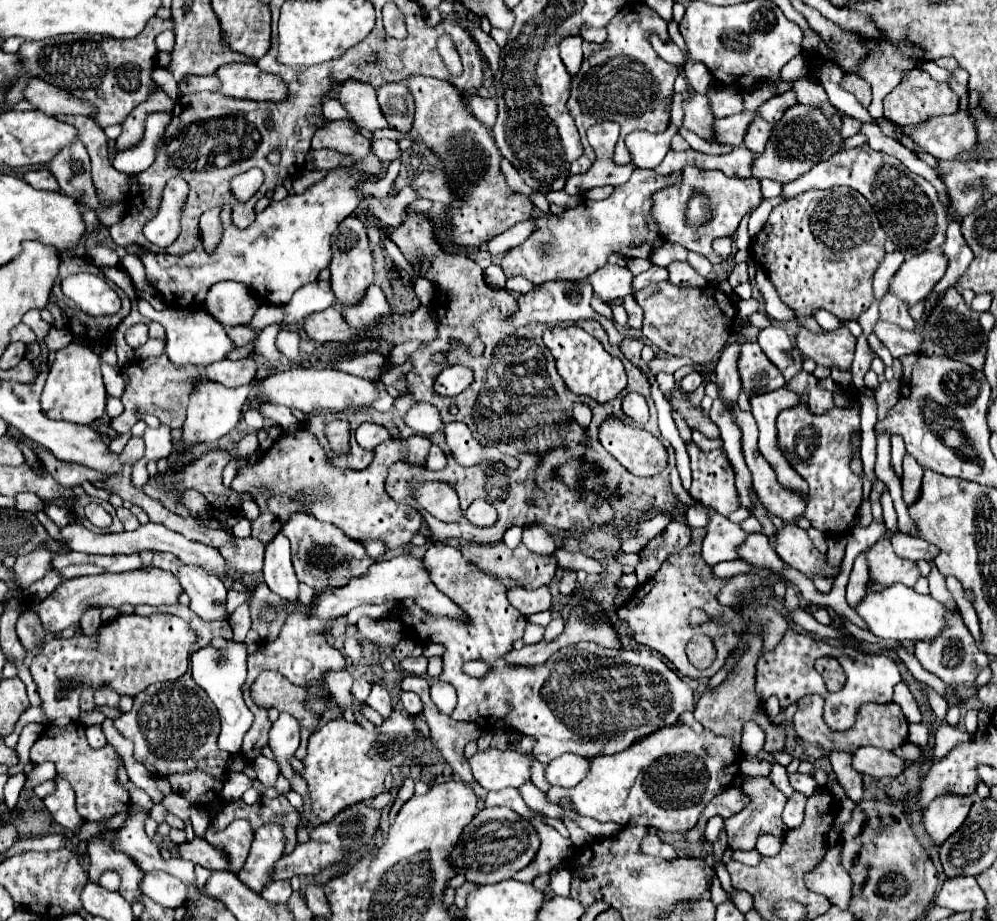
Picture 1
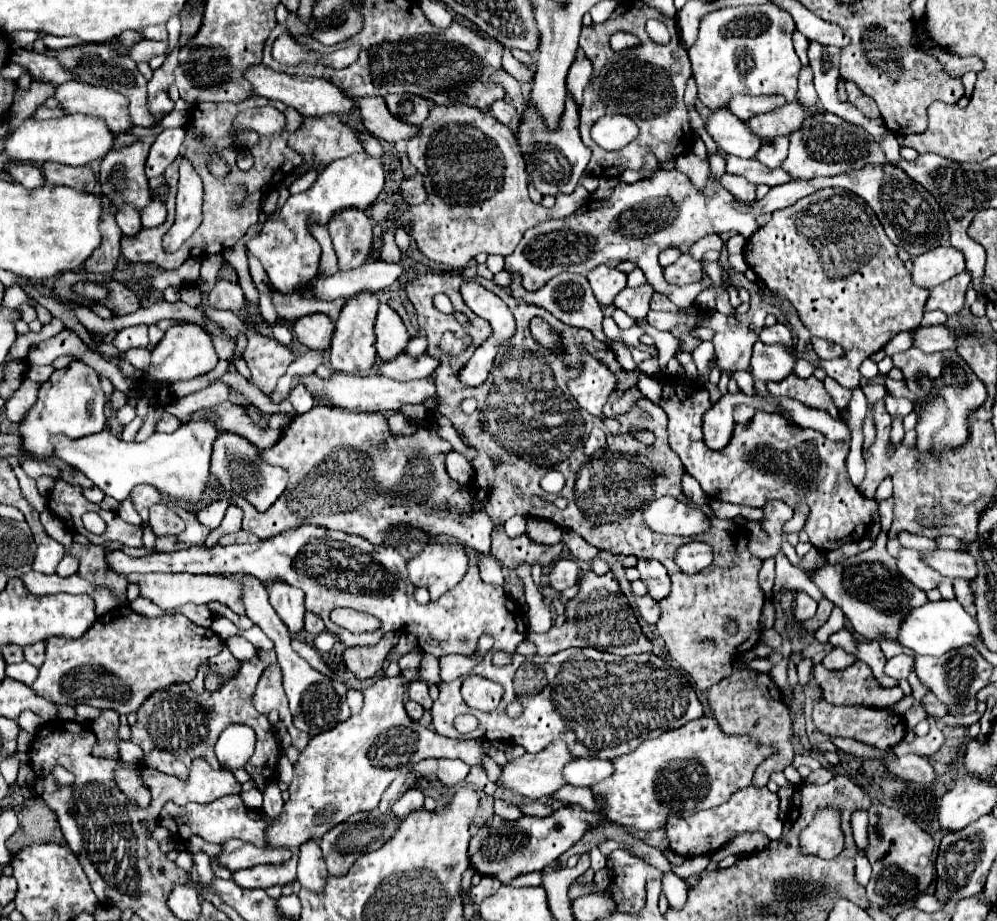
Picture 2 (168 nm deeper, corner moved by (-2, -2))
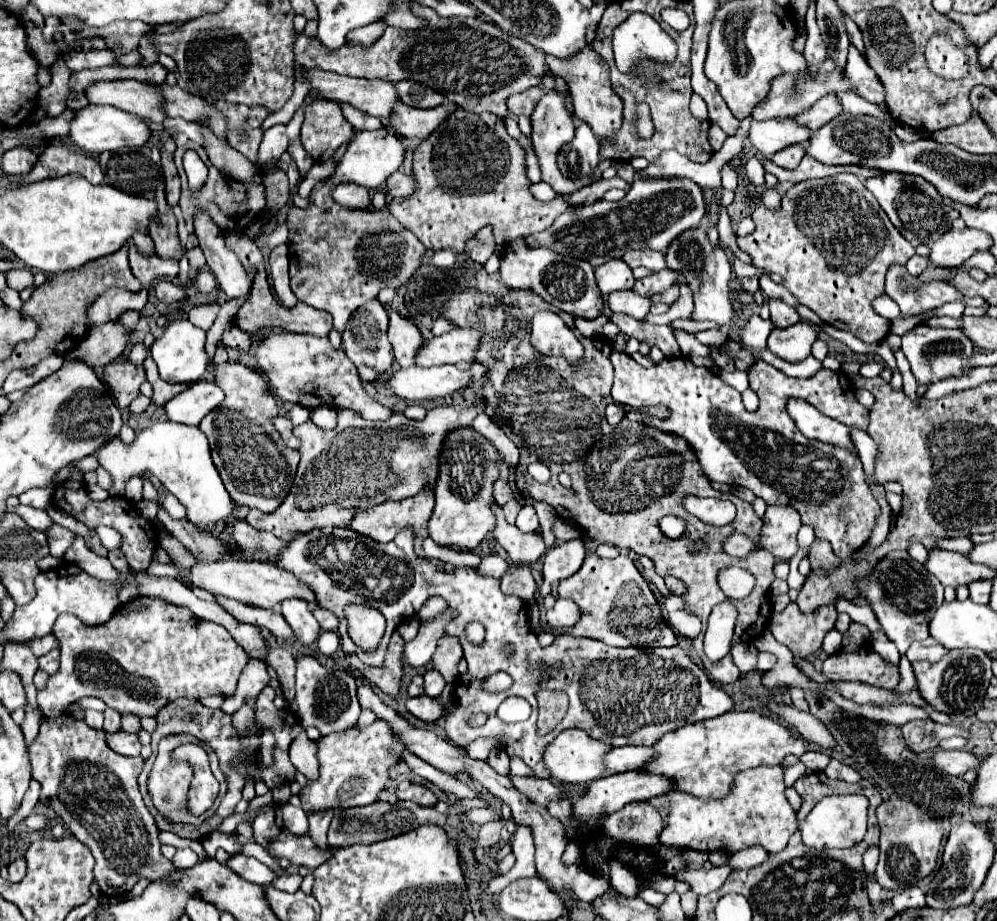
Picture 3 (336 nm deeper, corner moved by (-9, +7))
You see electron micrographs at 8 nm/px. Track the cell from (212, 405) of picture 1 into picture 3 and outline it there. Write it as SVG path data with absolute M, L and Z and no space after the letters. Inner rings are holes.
M155 422L153 426L141 430L131 444L123 442L119 436L109 438L95 452L95 458L99 460L99 466L103 466L113 478L113 486L109 490L111 496L123 496L125 484L133 476L151 474L171 494L175 494L181 504L185 504L187 518L201 530L207 530L207 526L211 526L217 520L227 522L233 516L235 502L231 502L219 478L219 472L211 460L209 440L199 430L199 426L187 426L177 422Z

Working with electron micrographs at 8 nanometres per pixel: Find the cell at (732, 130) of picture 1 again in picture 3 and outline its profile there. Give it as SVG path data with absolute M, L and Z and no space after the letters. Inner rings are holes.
M823 96L821 100L817 100L811 108L807 108L805 112L793 116L793 122L809 128L809 130L817 130L819 126L823 126L825 122L829 122L829 118L835 118L835 114L841 114L841 106L837 102L837 98Z

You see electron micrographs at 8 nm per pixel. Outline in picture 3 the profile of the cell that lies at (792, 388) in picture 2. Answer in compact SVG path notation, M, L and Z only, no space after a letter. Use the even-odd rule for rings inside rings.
M613 352L611 362L615 366L611 394L617 404L612 403L605 409L610 425L617 426L623 417L627 417L664 432L675 432L689 442L697 454L703 474L711 482L749 488L767 504L795 506L801 514L801 522L811 526L817 538L829 540L837 556L851 556L869 540L875 518L879 516L879 504L865 484L863 468L851 464L851 456L835 456L835 444L823 444L809 438L793 442L795 424L786 410L788 399L803 398L821 414L835 418L845 426L865 430L869 424L869 410L855 400L855 388L843 372L821 368L815 376L799 379L788 377L761 360L751 366L748 373L753 392L759 396L759 408L749 412L735 388L725 386L725 382L709 368L695 366L683 356L665 358L653 368L643 368L631 356ZM659 402L671 410L669 418L659 419L638 411L627 412L618 405L643 410L647 404Z

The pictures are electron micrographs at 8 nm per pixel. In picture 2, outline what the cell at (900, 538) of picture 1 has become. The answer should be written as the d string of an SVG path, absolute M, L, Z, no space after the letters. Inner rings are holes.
M932 551L932 553L924 553L924 559L928 561L928 565L932 569L936 569L938 573L942 573L944 577L956 579L956 577L964 577L968 581L978 577L978 569L974 563L974 557L970 553L962 553L962 551Z

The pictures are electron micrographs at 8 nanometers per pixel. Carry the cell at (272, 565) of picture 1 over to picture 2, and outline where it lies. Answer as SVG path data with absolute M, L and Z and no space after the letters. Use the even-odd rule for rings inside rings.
M270 583L270 605L284 621L284 625L292 633L300 633L304 629L304 595L300 589L290 587L286 583Z

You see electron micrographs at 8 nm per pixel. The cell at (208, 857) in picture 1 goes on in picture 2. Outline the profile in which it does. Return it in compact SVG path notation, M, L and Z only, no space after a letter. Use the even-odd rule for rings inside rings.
M230 839L222 845L222 855L218 855L220 863L226 865L230 871L248 869L262 863L284 863L292 857L292 851L288 847L256 847L252 843Z

